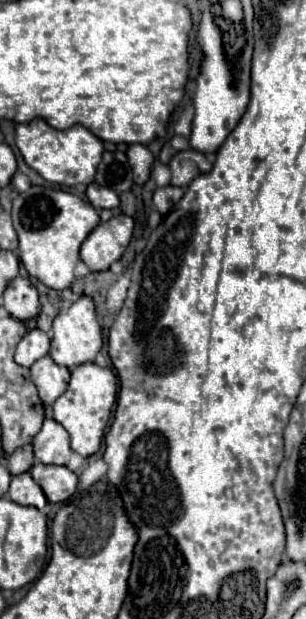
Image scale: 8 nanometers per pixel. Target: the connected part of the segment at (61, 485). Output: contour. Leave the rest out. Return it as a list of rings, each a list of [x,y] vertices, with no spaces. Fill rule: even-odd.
[[[36,462],[30,468],[30,474],[46,492],[48,502],[66,502],[76,492],[78,478],[66,466],[46,466]]]

